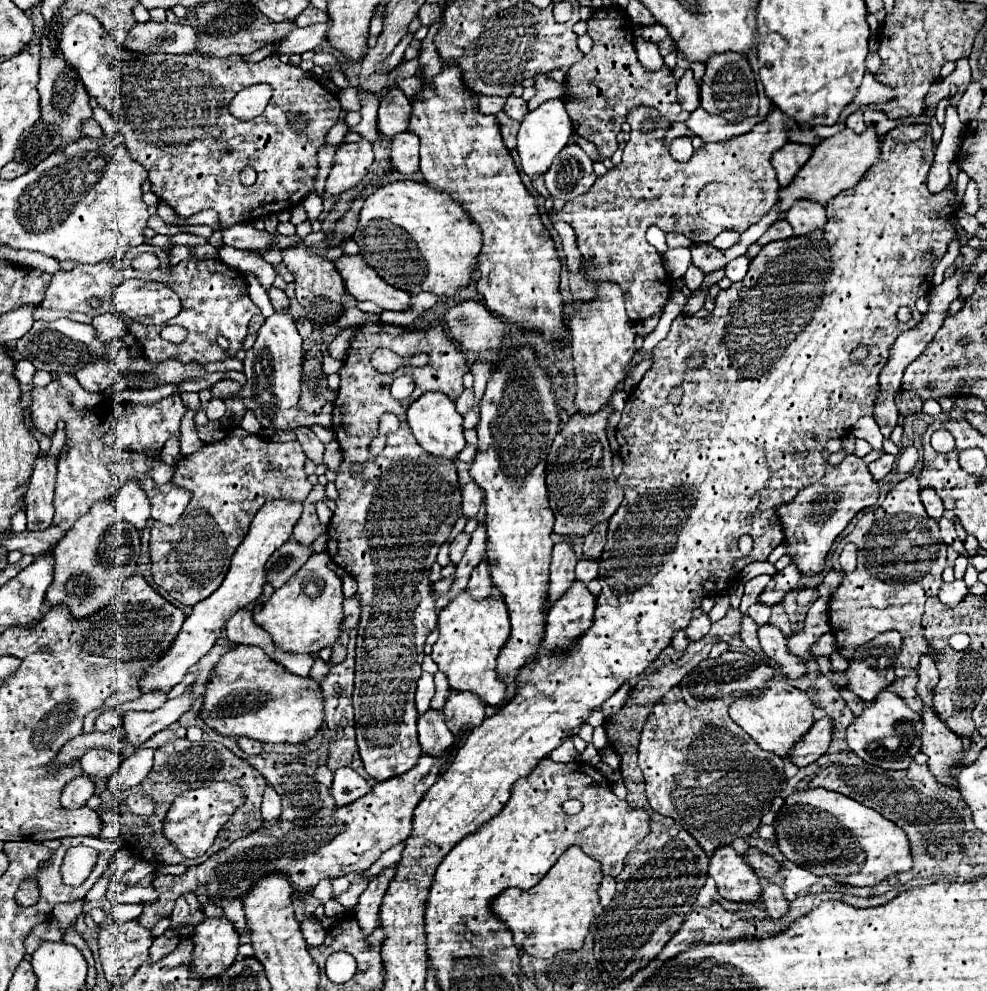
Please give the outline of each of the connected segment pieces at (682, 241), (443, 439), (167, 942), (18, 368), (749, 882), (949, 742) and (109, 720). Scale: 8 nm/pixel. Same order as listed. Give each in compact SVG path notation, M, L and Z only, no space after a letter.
M667 233L667 245L669 247L691 247L693 241L685 237L683 233Z
M423 393L423 397L413 401L411 407L407 409L407 425L415 435L417 443L431 455L455 459L459 451L465 447L465 437L461 427L463 417L457 413L455 403L445 393Z
M167 929L161 937L153 939L153 945L151 945L151 951L149 951L149 963L159 961L167 953L171 953L177 945L179 945L179 939L175 935L175 929Z
M17 361L15 363L15 377L17 377L19 383L23 383L23 385L31 383L35 373L37 373L37 369L29 361Z
M723 845L713 851L709 859L709 875L715 879L719 895L729 901L757 901L761 895L759 877L733 845Z
M923 707L921 711L923 733L921 733L921 751L929 757L927 765L935 779L943 785L955 785L955 775L951 773L953 767L959 765L961 757L961 737L957 737L941 717L937 717L935 709Z
M107 709L103 711L97 721L95 721L95 729L101 731L101 733L107 733L111 729L115 729L117 725L121 725L123 719L121 719L121 711L119 709Z

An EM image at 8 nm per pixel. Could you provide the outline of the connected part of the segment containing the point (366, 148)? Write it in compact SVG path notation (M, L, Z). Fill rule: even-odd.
M367 139L357 143L343 143L335 153L335 163L325 181L325 193L341 195L343 191L361 183L373 163L373 149Z

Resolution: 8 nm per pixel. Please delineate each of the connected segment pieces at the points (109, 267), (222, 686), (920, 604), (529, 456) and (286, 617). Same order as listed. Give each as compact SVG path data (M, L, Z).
M139 245L135 249L131 249L121 261L117 261L117 257L111 257L111 259L105 259L105 261L99 261L99 263L93 263L93 265L75 265L73 271L59 271L53 275L53 281L49 283L49 289L45 291L45 299L41 301L43 307L47 309L63 309L63 311L75 311L75 297L99 297L101 301L107 301L115 287L119 283L123 283L125 279L131 279L131 277L137 277L139 271L135 271L131 267L131 261L133 257L137 257L139 253L157 253L157 249L153 249L153 245Z
M235 645L213 669L201 717L221 735L241 735L261 743L305 743L325 723L325 699L313 695L319 693L309 677L287 671L263 649Z
M915 475L899 481L885 497L885 501L875 507L873 511L867 511L857 521L855 529L843 537L843 543L855 541L859 549L857 557L857 569L853 573L845 573L841 585L833 591L829 601L829 623L831 633L835 635L835 645L839 653L845 659L853 657L853 649L871 641L877 633L883 633L887 629L897 629L903 635L903 647L899 657L899 675L907 675L911 669L917 669L919 655L931 653L927 647L927 641L923 637L921 629L921 617L927 597L937 595L939 587L943 583L941 573L947 565L947 545L941 539L939 525L925 513L925 507L919 501L919 479Z
M523 347L507 361L499 371L495 371L487 383L485 397L479 407L479 423L477 423L477 455L471 463L471 477L475 483L485 491L485 505L487 505L487 559L491 563L491 577L493 585L503 593L509 617L511 617L511 633L501 653L497 657L501 679L507 687L507 699L513 699L517 693L517 675L521 667L527 663L541 649L543 641L543 621L547 615L547 591L549 591L549 563L551 563L551 549L553 549L553 511L549 507L547 489L545 489L545 457L551 449L553 437L559 431L559 411L555 405L555 397L551 391L551 383L545 371L535 361L533 349Z
M327 553L313 555L283 587L279 587L271 599L253 615L255 623L261 625L273 641L291 653L317 653L327 645L333 645L341 633L343 621L343 591L341 579L327 567L331 557Z

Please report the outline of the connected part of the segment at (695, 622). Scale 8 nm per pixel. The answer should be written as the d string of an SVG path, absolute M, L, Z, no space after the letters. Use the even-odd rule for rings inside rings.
M701 613L697 619L691 619L689 627L685 629L685 635L689 637L689 641L695 641L695 639L703 639L711 629L711 621L709 621L709 615L707 613Z

